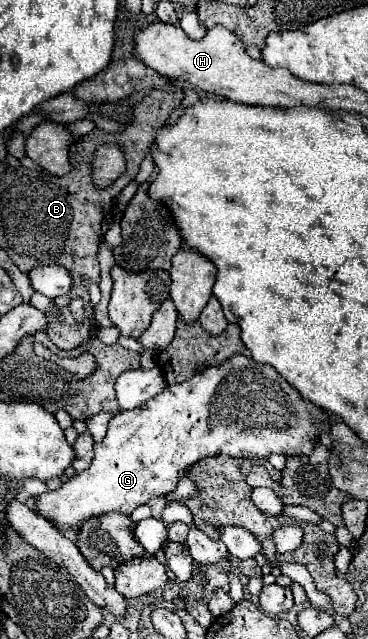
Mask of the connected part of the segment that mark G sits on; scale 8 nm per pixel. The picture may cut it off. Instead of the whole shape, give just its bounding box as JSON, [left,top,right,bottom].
[36,354,338,530]

